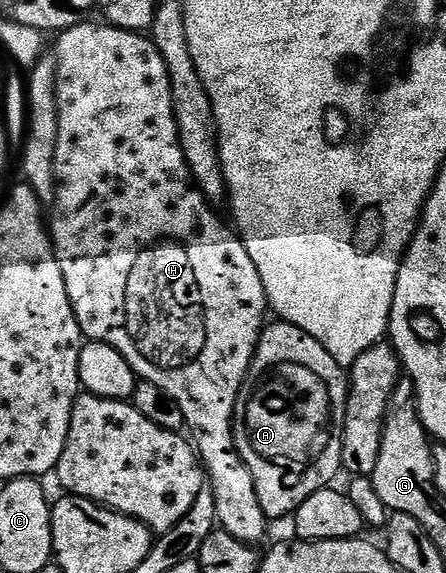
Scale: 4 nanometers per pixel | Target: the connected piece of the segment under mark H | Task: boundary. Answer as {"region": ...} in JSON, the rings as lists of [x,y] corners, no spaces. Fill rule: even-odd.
{"region":[[[93,21],[81,23],[72,29],[61,32],[57,36],[57,39],[58,51],[56,50],[56,58],[58,60],[58,68],[56,69],[56,105],[58,106],[58,136],[56,137],[56,161],[54,162],[56,189],[54,190],[54,202],[52,204],[52,210],[54,212],[51,215],[49,212],[48,215],[48,230],[54,245],[54,256],[60,265],[60,273],[64,273],[64,285],[68,289],[68,301],[72,301],[72,309],[76,313],[76,321],[80,325],[82,334],[87,340],[95,343],[103,343],[104,345],[112,345],[112,349],[116,349],[116,353],[120,353],[120,357],[124,357],[124,361],[128,361],[128,365],[132,365],[134,374],[138,376],[139,380],[151,383],[152,385],[160,385],[160,389],[164,389],[164,393],[168,393],[168,397],[172,397],[172,401],[176,401],[176,405],[180,405],[180,413],[184,413],[186,427],[189,430],[198,431],[195,435],[192,435],[192,443],[196,448],[196,454],[204,468],[204,475],[208,480],[208,490],[216,497],[217,526],[221,530],[227,531],[232,537],[236,537],[236,541],[247,545],[258,545],[258,542],[266,535],[268,520],[264,509],[260,509],[260,501],[256,497],[252,473],[248,473],[244,461],[238,456],[238,451],[234,447],[234,432],[232,428],[234,426],[234,405],[238,402],[238,390],[242,388],[242,383],[246,380],[246,375],[250,371],[250,363],[254,359],[254,350],[258,347],[258,339],[262,336],[262,328],[268,319],[268,304],[266,302],[266,294],[264,293],[264,281],[260,281],[260,273],[256,273],[256,265],[252,261],[252,257],[248,257],[248,249],[244,249],[242,240],[238,238],[235,228],[227,220],[226,224],[214,212],[217,210],[202,196],[200,189],[194,183],[193,177],[190,176],[190,170],[184,161],[184,153],[180,149],[180,141],[178,140],[176,117],[172,109],[172,89],[168,81],[168,69],[164,65],[164,57],[160,57],[160,49],[156,49],[154,40],[145,34],[136,31],[123,31],[120,27],[107,25],[102,21],[99,21],[99,23],[93,23]]]}

